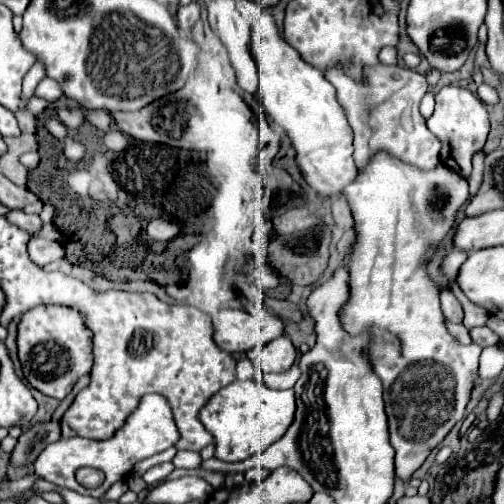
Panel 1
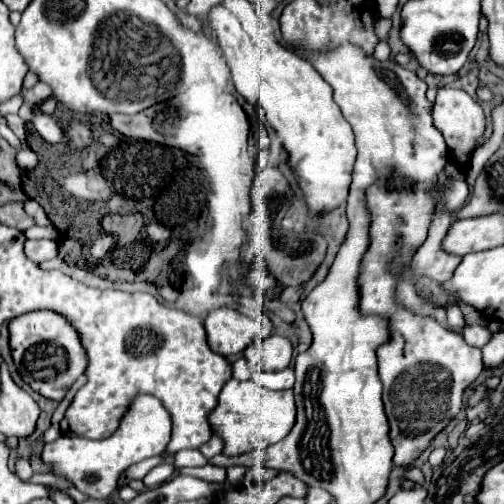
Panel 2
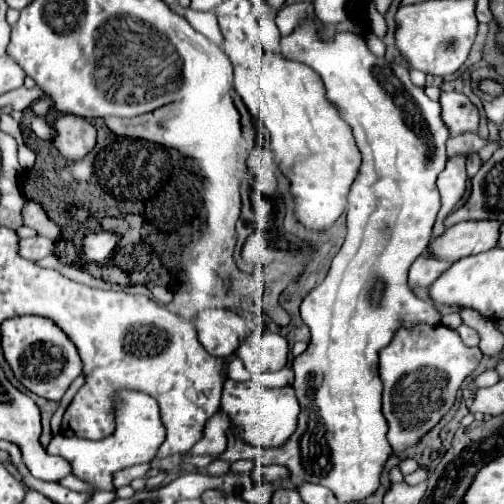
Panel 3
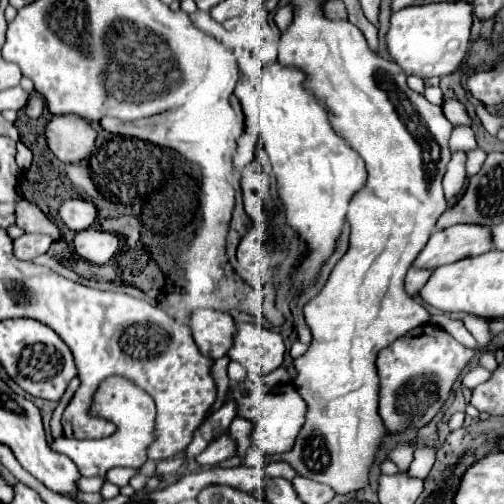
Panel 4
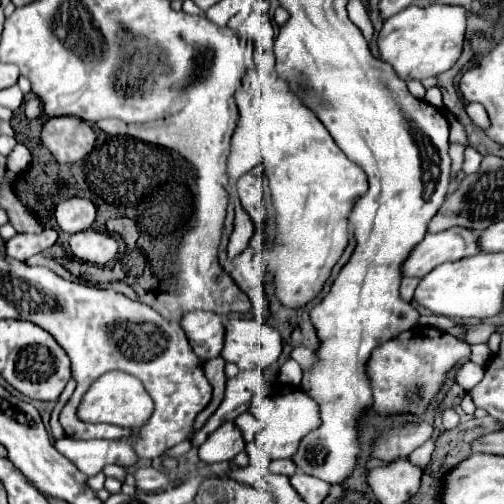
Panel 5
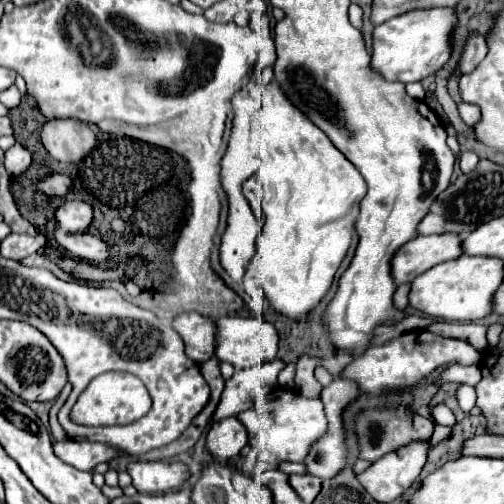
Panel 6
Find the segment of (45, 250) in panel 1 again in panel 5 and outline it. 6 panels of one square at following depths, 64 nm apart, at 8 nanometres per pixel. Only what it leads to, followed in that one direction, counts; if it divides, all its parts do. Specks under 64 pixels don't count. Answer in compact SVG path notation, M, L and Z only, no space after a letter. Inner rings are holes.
M44 230L42 234L16 234L6 242L6 256L14 260L26 260L56 242L56 230Z

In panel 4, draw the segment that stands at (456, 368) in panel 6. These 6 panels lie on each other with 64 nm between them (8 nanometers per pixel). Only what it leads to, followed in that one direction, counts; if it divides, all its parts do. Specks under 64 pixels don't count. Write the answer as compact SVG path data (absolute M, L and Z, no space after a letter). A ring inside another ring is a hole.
M474 366L474 368L470 368L466 374L464 374L464 378L462 378L462 386L466 386L466 388L476 388L478 384L482 384L482 382L486 382L490 378L490 370L486 370L486 368L480 368L480 366Z

